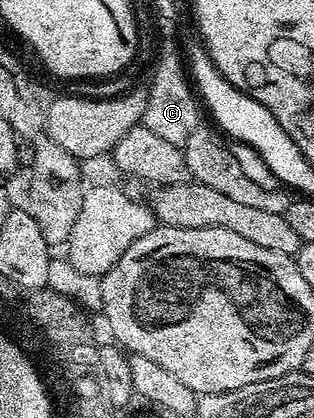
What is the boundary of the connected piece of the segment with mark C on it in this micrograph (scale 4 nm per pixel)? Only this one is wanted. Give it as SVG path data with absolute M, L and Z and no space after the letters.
M164 19L159 23L160 58L155 65L151 85L147 87L146 111L141 123L142 126L164 138L165 141L182 146L189 139L189 134L201 125L201 119L199 119L201 107L189 78L177 24Z

